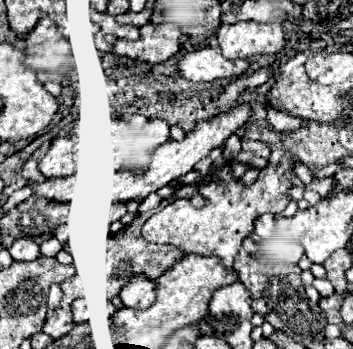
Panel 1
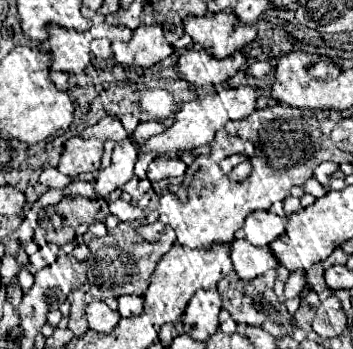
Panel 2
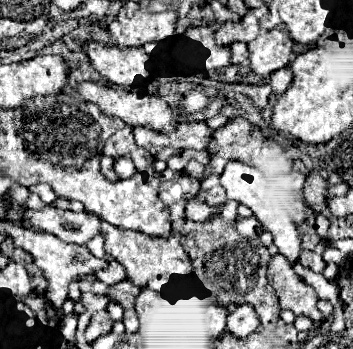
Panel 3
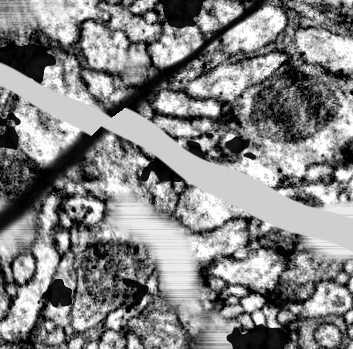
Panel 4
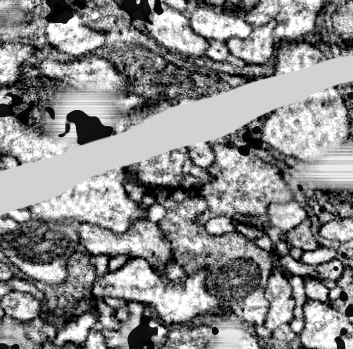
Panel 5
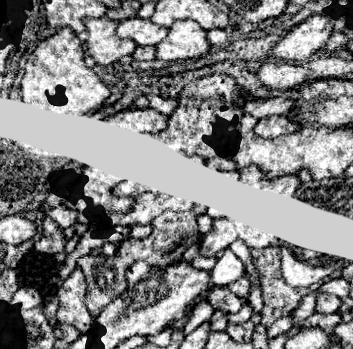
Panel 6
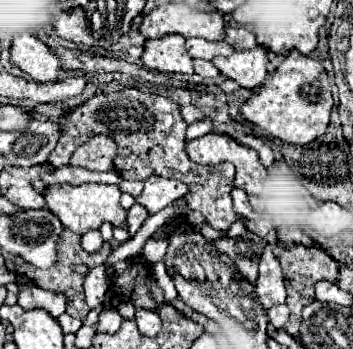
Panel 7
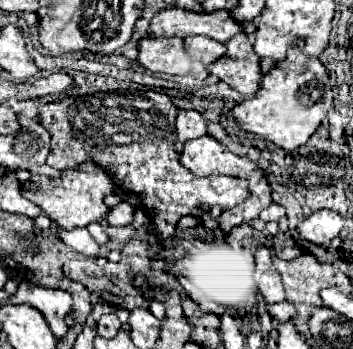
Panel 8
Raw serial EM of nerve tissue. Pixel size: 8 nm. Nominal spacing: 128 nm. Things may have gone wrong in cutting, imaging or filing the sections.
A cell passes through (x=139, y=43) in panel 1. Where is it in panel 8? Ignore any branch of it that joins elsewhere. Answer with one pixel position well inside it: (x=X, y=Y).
(x=163, y=56)

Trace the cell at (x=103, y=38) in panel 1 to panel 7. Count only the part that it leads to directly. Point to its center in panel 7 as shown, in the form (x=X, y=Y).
(x=203, y=68)

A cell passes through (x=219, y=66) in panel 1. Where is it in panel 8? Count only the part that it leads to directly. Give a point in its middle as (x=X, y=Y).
(x=13, y=55)

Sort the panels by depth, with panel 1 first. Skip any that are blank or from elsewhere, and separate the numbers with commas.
1, 2, 3, 4, 5, 6, 7, 8

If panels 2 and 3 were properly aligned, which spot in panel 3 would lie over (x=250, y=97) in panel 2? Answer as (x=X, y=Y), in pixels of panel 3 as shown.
(x=102, y=97)

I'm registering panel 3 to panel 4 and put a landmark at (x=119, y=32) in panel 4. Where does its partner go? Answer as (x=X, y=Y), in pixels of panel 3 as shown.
(x=246, y=38)

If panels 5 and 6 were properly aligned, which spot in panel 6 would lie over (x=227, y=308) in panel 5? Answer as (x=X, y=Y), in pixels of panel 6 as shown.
(x=121, y=315)

